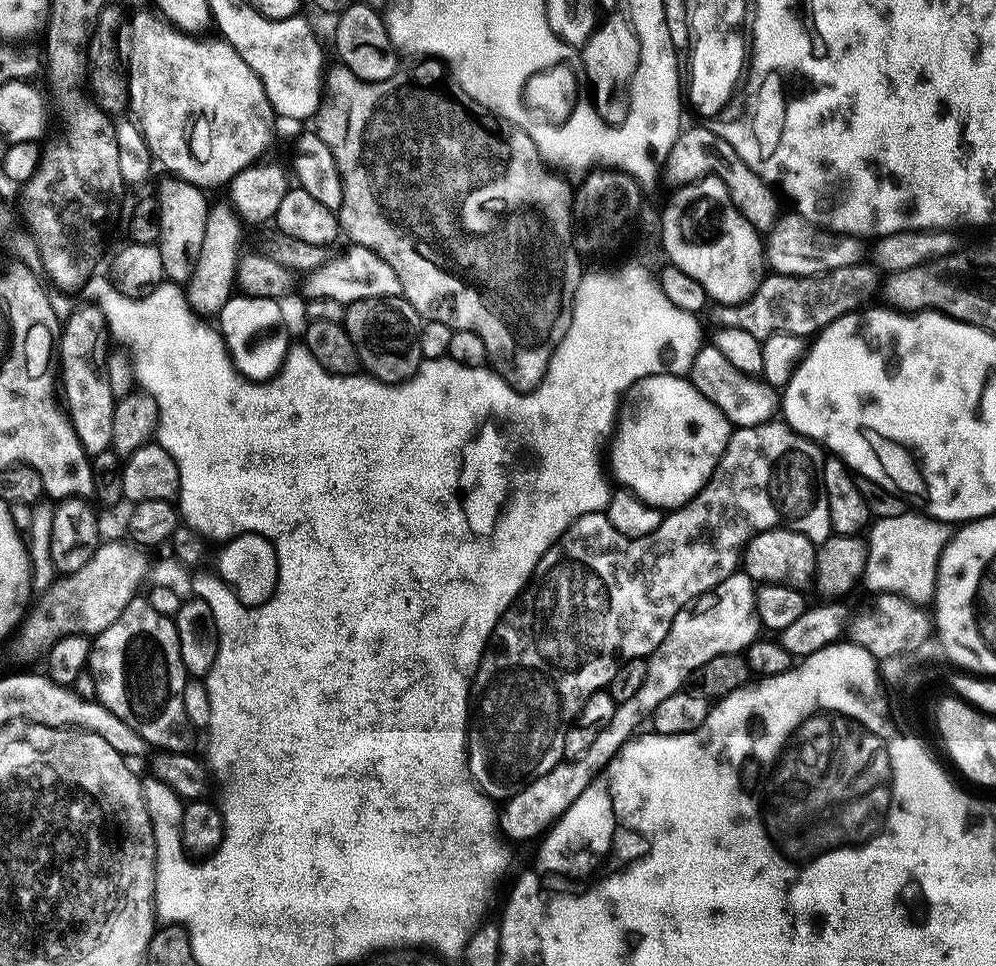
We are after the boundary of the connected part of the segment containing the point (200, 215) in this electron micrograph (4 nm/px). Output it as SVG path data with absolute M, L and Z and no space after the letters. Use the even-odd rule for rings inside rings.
M169 175L168 180L160 184L160 189L154 193L156 206L160 210L160 238L158 247L162 254L162 270L165 277L176 282L187 281L189 274L194 270L194 262L198 262L198 250L202 250L202 238L206 238L206 218L210 207L210 200L207 200L205 193L196 185L181 180L178 176Z

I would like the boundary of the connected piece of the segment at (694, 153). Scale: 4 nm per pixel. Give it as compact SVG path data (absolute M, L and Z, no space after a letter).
M703 126L685 127L664 159L663 183L665 180L666 183L672 184L671 186L683 186L707 176L718 176L724 181L726 190L732 199L732 205L740 211L742 218L746 218L746 222L750 222L750 226L756 228L757 232L767 233L768 229L776 223L776 217L781 208L779 202L776 201L777 193L774 191L773 185L767 184L757 172L750 170L750 166L746 166L746 162L742 162L742 158L738 158L738 154L730 146L730 142L718 138L718 134L714 134Z

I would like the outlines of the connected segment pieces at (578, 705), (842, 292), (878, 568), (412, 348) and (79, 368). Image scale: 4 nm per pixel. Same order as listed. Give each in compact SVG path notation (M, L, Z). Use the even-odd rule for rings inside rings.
M769 422L750 426L749 428L736 428L732 437L728 439L726 450L714 470L714 474L706 482L706 486L694 499L686 502L681 508L669 511L660 521L657 529L645 537L636 537L633 540L620 534L611 525L604 512L588 512L579 516L570 527L564 531L563 536L542 554L538 566L534 570L531 580L520 593L518 603L511 604L492 632L492 639L484 649L484 656L475 676L470 680L470 719L468 722L468 769L476 780L476 785L488 796L493 798L507 798L513 796L518 790L530 786L534 778L542 778L552 767L565 759L564 754L564 729L575 721L577 714L582 710L586 698L592 692L607 689L610 678L618 674L618 666L625 660L633 660L639 656L645 658L652 655L653 650L666 638L674 618L679 612L685 611L699 596L718 587L726 578L730 578L742 564L742 553L748 541L754 539L759 532L771 528L789 528L798 534L806 534L812 543L819 546L833 535L830 526L830 510L826 506L824 481L820 479L820 471L824 469L826 452L821 445L808 436L795 432L790 425L783 422Z
M868 262L842 266L822 276L768 274L760 281L760 289L751 298L741 304L717 307L716 316L721 325L746 330L746 334L754 334L754 338L761 342L779 332L812 338L830 322L842 318L847 312L857 311L865 303L864 298L870 288L881 278L881 273Z
M905 510L898 514L898 518L876 520L866 536L868 557L862 577L863 587L868 587L872 594L898 594L917 606L931 605L936 594L940 555L952 533L953 529L945 521L936 520L920 510Z
M403 295L382 298L362 298L347 305L343 326L348 337L356 343L363 371L386 384L399 384L408 380L422 363L420 355L420 315Z
M95 306L80 308L69 320L65 319L58 336L58 380L62 385L62 400L69 409L76 408L76 416L74 412L76 433L89 457L107 452L112 447L114 406L118 397L110 390L108 381L108 353L110 351L108 340L110 341L110 322L105 318L102 310Z

